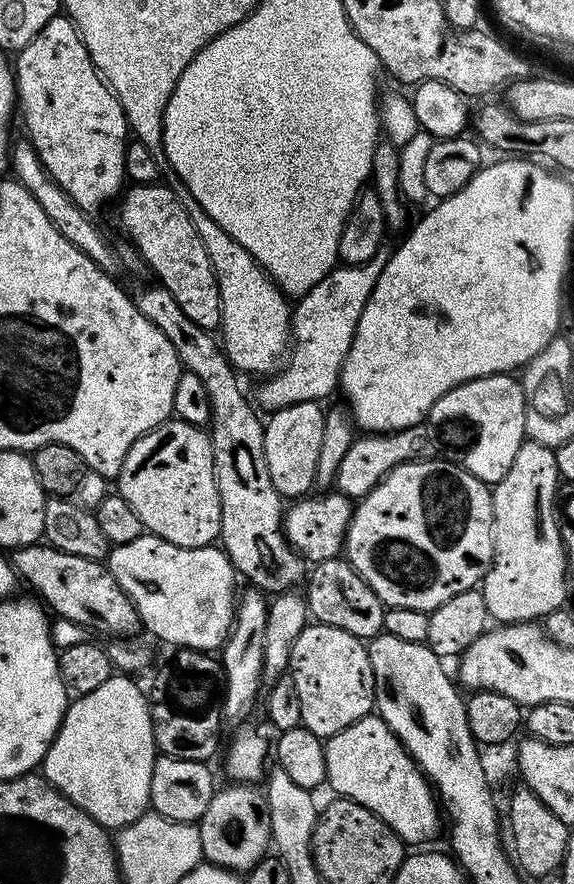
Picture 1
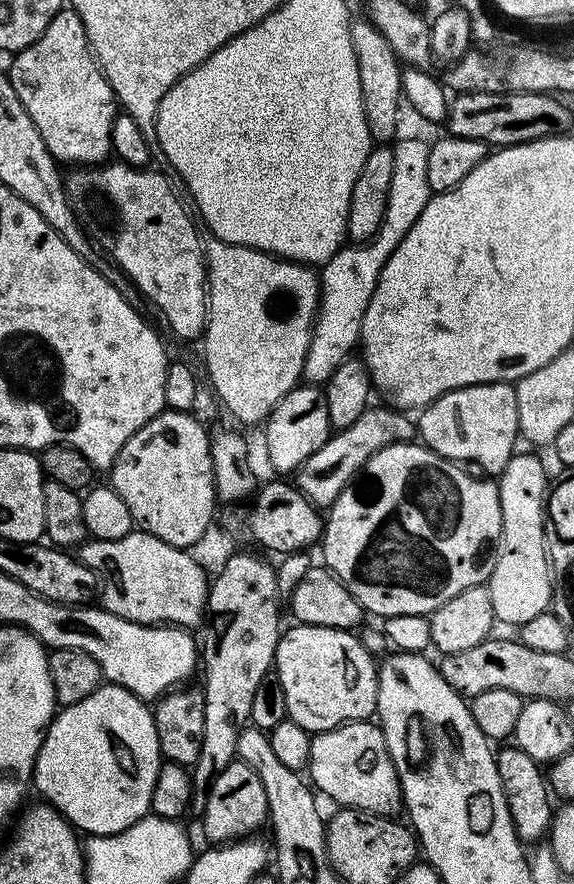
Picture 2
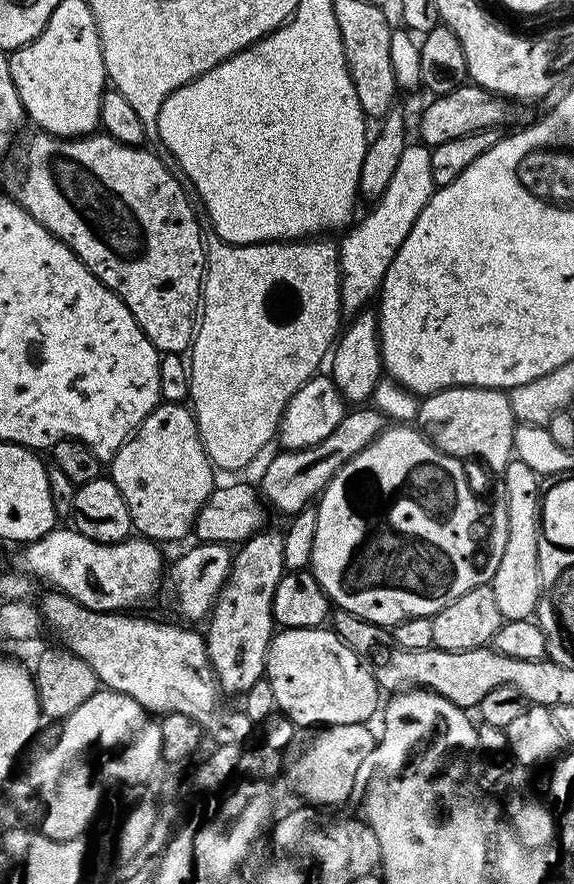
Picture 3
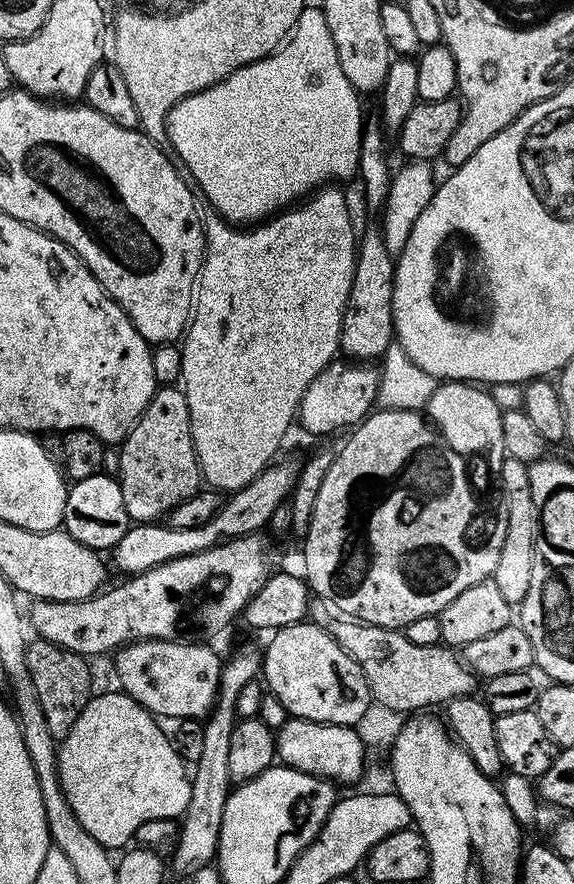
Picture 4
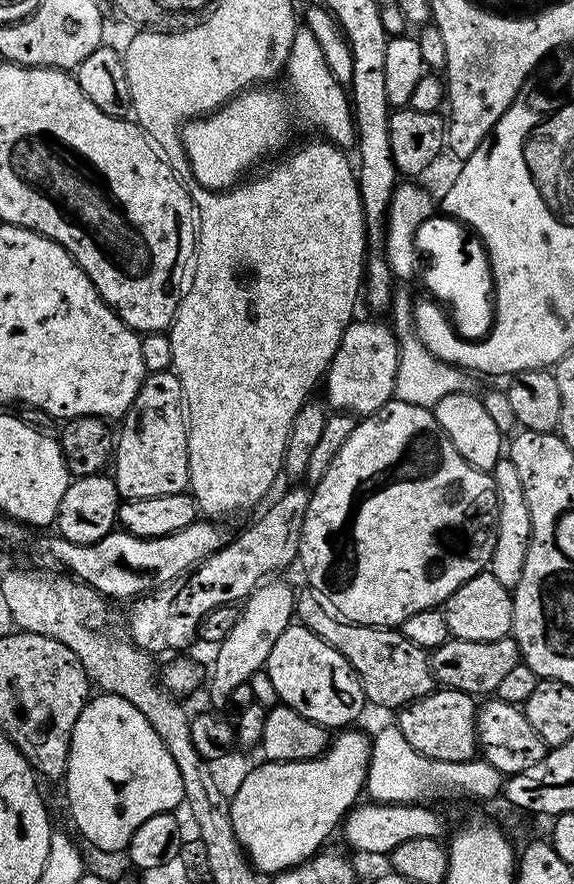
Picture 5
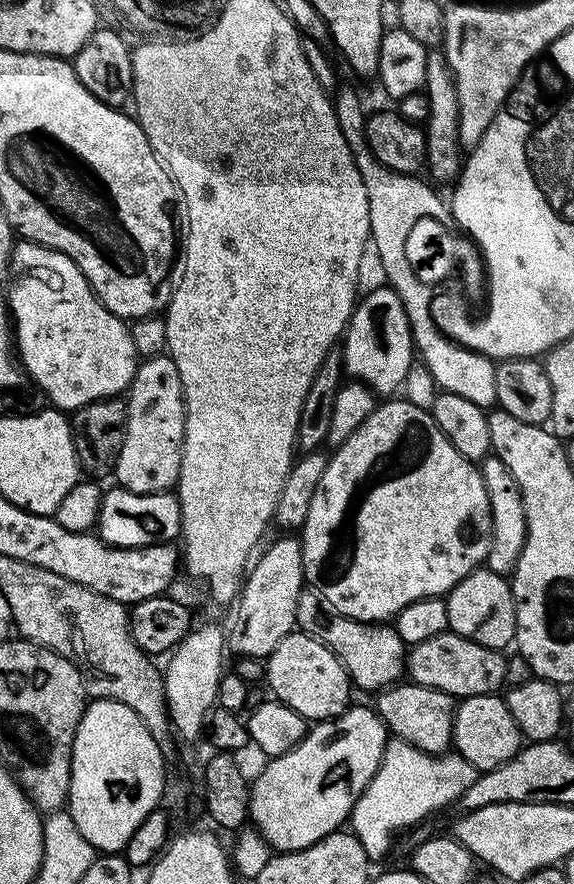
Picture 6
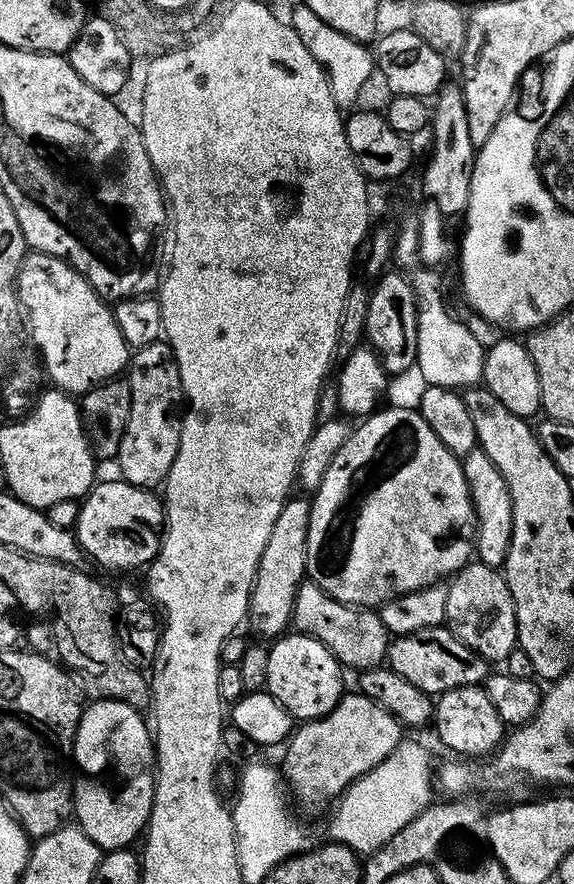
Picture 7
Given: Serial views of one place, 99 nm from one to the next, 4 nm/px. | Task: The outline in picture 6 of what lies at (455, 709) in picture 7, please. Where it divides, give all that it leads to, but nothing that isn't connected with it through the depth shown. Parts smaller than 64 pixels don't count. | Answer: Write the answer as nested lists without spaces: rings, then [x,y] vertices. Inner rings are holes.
[[[478,694],[463,697],[456,705],[456,717],[452,727],[452,748],[455,755],[466,758],[477,773],[489,772],[514,758],[520,753],[522,737],[518,722],[514,722],[500,694]]]

